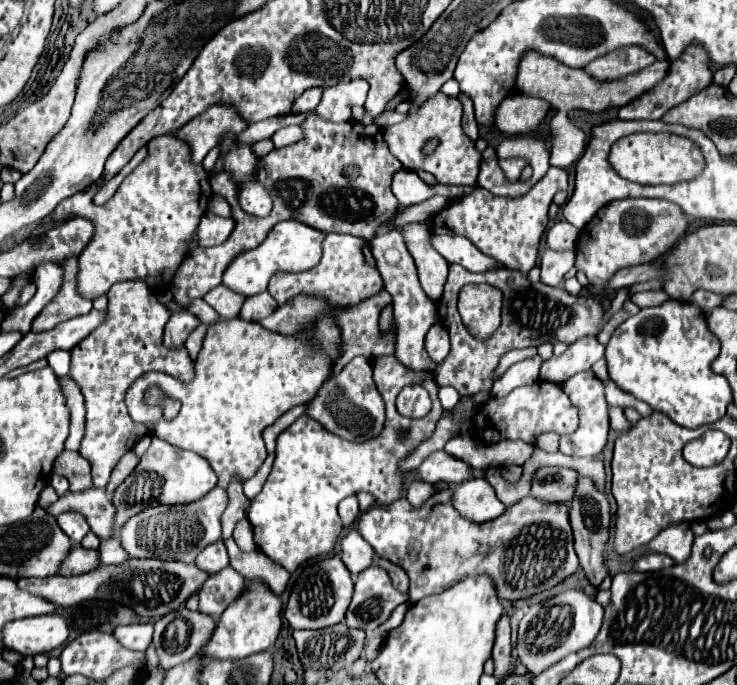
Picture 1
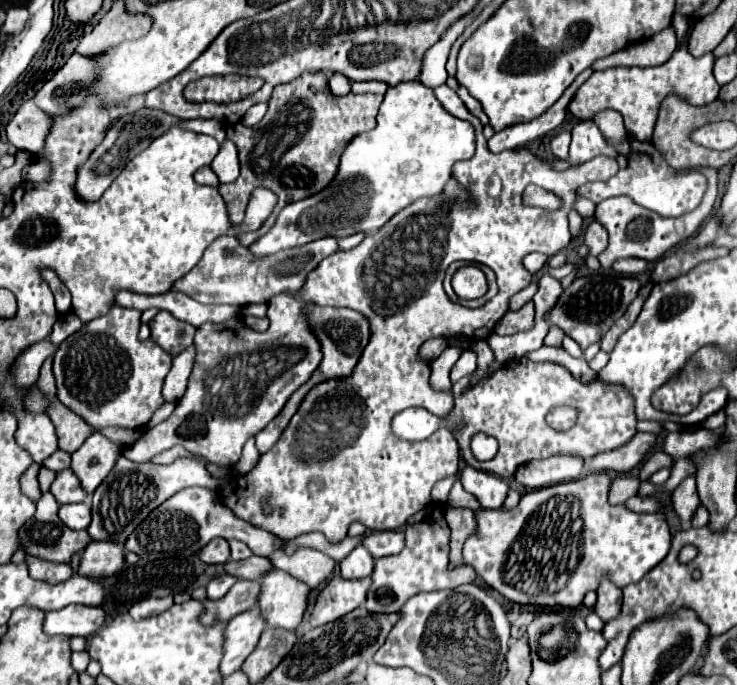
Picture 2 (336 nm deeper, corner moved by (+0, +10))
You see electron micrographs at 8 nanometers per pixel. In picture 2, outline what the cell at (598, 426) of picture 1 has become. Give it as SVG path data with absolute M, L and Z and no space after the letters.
M556 454L552 458L534 460L520 466L514 480L526 488L544 488L560 482L578 480L584 470L584 458L572 454Z

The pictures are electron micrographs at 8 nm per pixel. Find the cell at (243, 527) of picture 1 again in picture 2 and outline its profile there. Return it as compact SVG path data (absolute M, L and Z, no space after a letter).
M278 568L268 570L260 578L258 610L264 622L272 628L296 630L306 610L310 588Z

